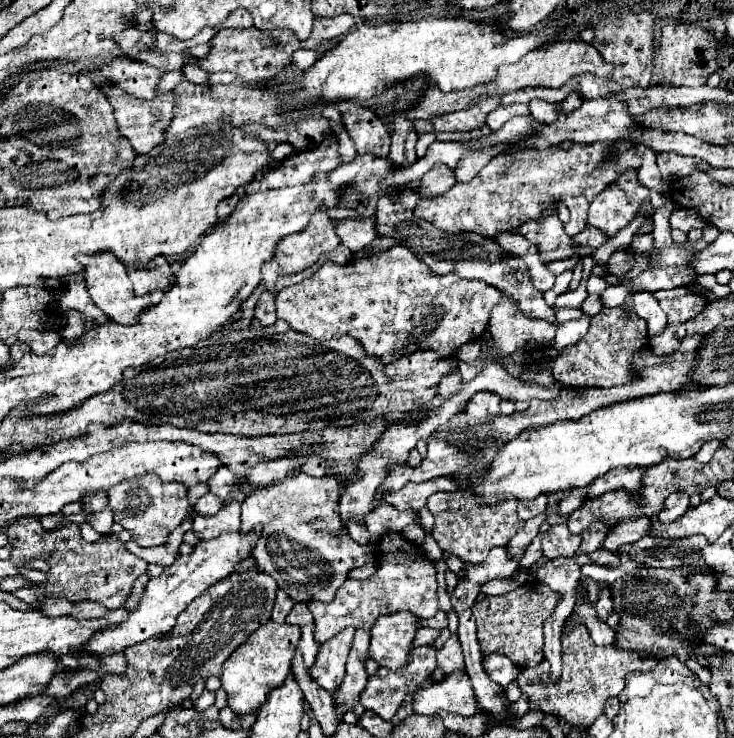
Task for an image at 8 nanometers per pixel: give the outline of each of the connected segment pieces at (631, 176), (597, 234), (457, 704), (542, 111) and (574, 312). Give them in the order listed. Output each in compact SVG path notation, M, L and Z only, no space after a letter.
M626 170L626 172L622 172L610 186L618 186L624 194L634 194L634 190L640 186L640 182L638 182L638 178L636 178L636 170Z
M586 226L580 234L576 234L576 238L574 238L576 242L580 242L582 246L594 246L594 248L598 248L598 246L602 246L602 244L606 244L608 242L608 238L606 238L606 234L602 234L602 230L598 230L598 228L594 228L594 226Z
M454 672L444 680L414 692L412 710L424 716L438 716L438 712L452 712L472 716L478 712L476 696L466 672Z
M546 100L530 102L530 114L536 116L540 122L554 122L554 118L558 118L558 114L562 114L562 112L566 112L566 100L556 102L556 104L550 104Z
M562 308L562 310L556 310L556 318L558 322L566 322L566 320L578 320L582 318L582 310L580 308Z

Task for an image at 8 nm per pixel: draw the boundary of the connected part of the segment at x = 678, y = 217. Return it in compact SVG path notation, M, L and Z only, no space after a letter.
M676 208L670 216L670 226L688 232L692 228L704 228L706 222L694 212L694 210L686 210L686 208Z

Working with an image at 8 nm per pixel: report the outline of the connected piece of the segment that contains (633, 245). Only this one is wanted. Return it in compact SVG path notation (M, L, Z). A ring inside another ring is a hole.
M638 234L638 236L632 238L632 242L630 242L630 246L626 248L626 252L630 252L630 254L640 254L640 252L649 251L652 246L652 234Z

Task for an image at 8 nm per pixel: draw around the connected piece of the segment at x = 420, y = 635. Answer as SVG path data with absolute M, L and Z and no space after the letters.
M420 628L413 640L413 646L427 646L433 645L435 640L439 637L440 631L431 628Z

